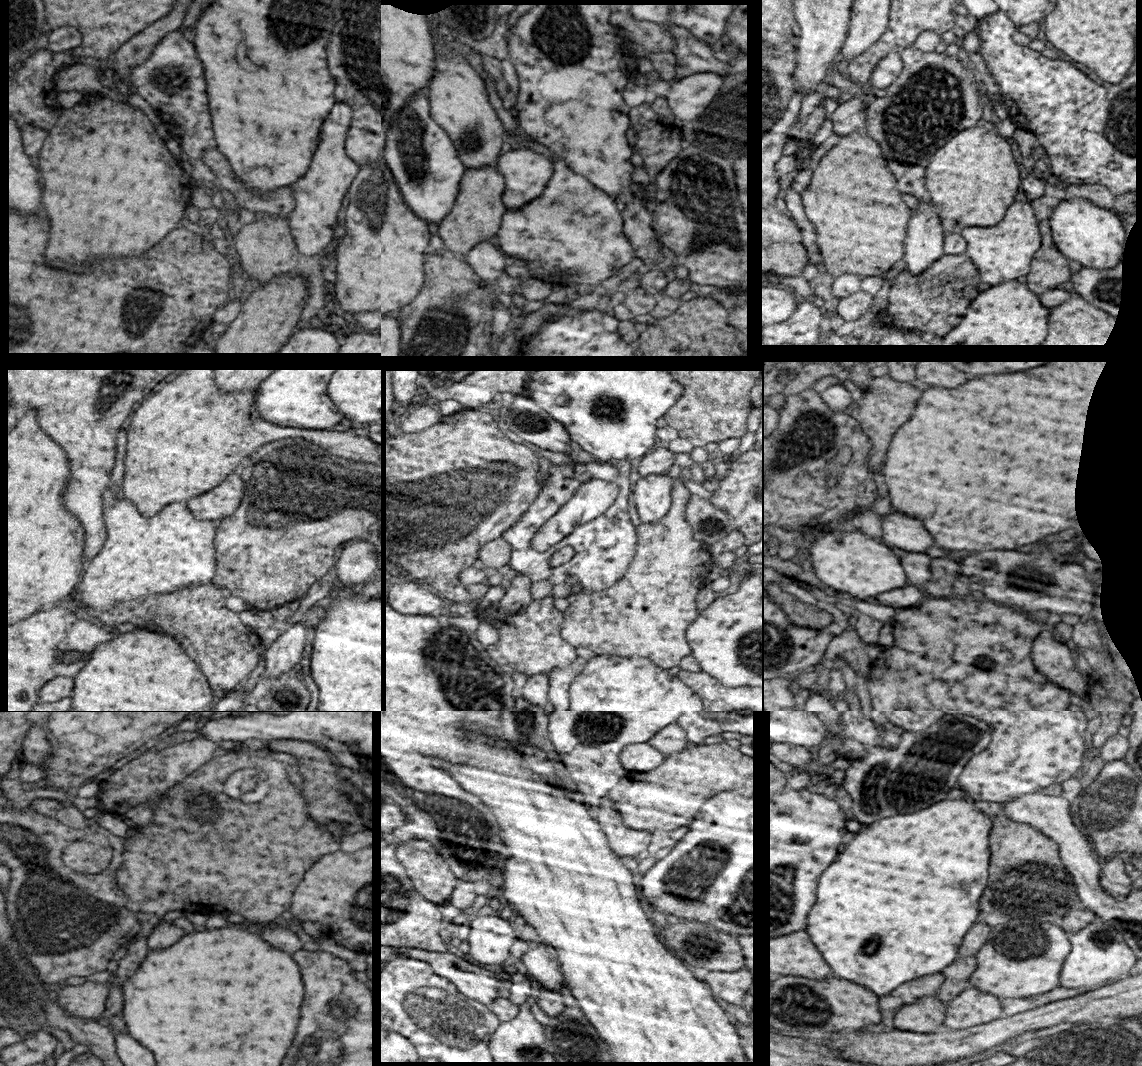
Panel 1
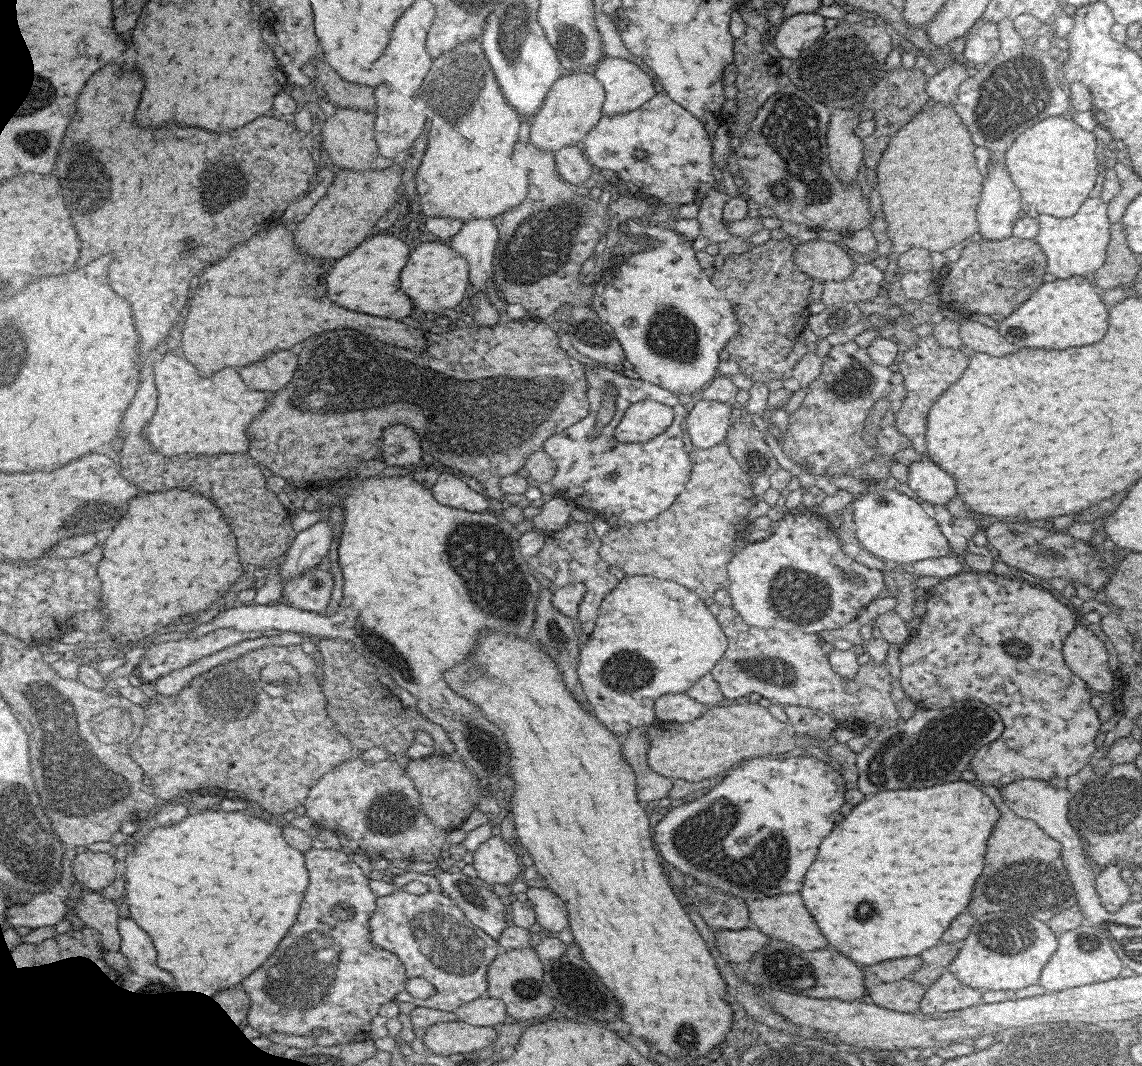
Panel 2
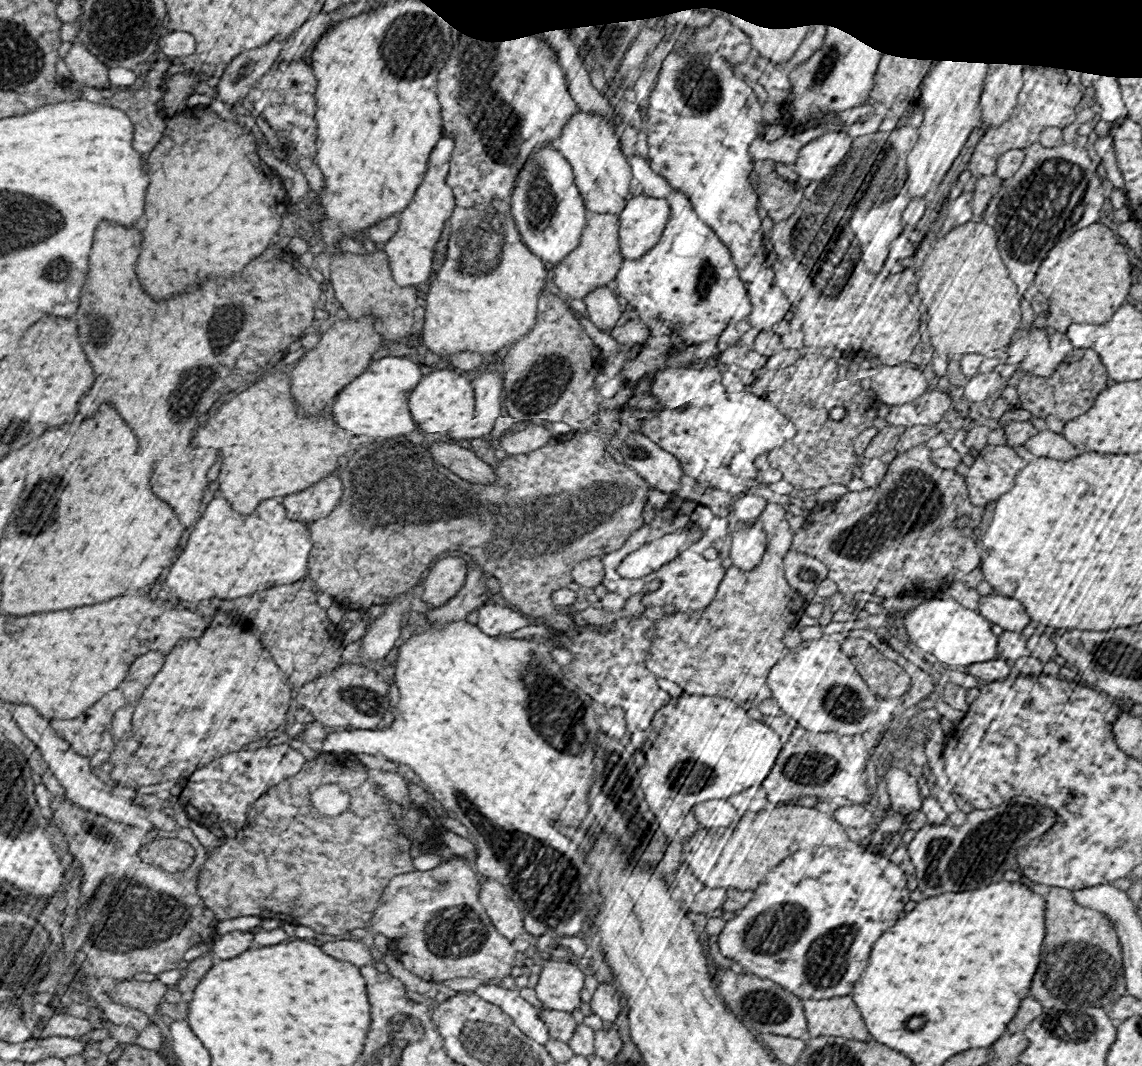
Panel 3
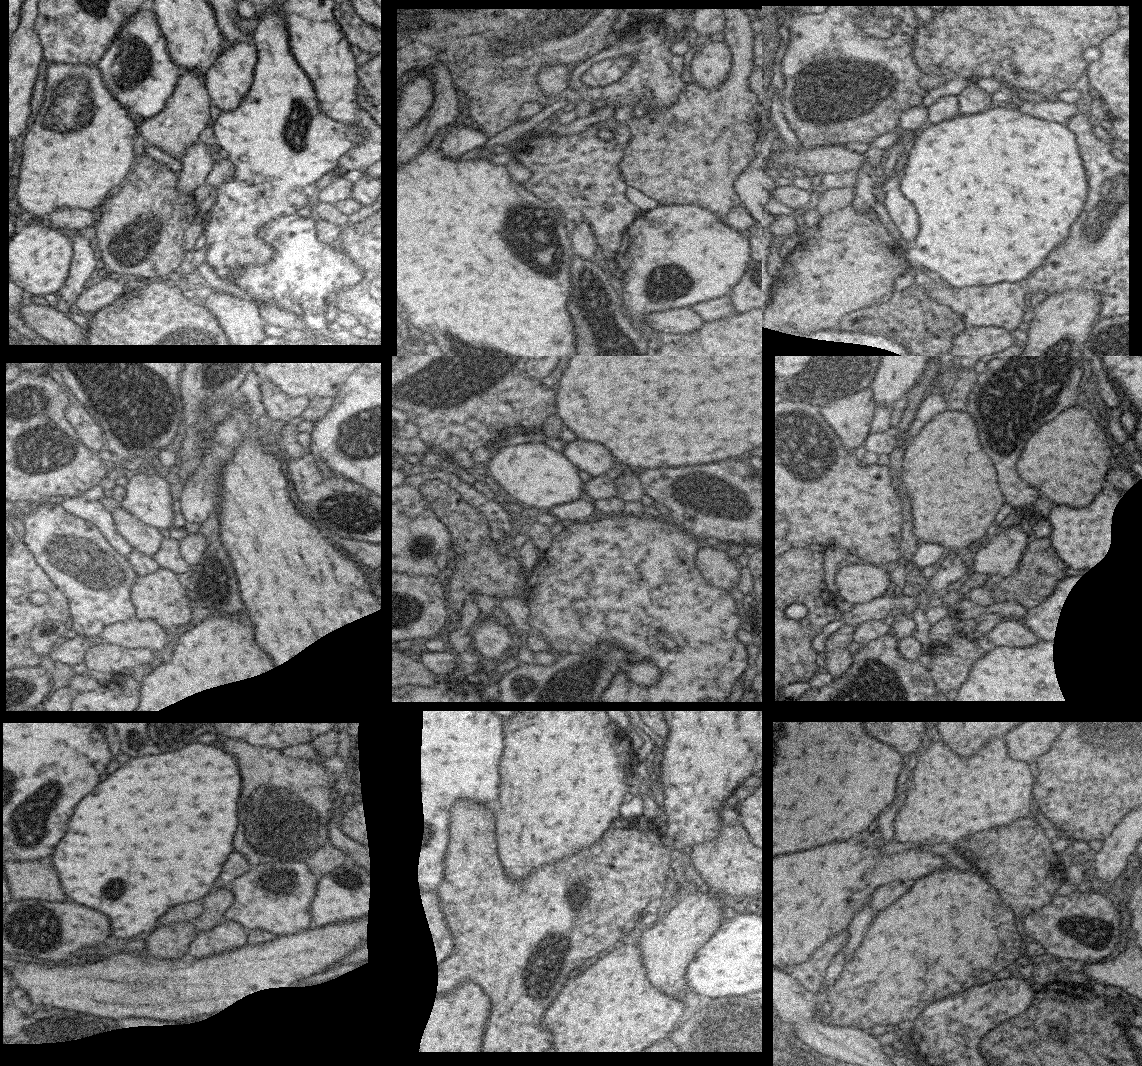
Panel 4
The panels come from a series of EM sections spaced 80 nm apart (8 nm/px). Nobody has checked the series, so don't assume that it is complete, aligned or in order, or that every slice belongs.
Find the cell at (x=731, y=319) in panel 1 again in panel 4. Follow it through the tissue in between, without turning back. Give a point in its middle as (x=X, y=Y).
(x=859, y=584)

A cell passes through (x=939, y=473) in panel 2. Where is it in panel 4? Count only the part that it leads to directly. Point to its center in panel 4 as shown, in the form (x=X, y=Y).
(x=588, y=456)

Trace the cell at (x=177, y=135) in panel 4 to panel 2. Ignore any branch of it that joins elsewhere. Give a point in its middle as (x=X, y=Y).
(x=572, y=106)

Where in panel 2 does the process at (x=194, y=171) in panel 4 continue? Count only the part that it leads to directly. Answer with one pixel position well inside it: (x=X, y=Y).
(x=570, y=162)

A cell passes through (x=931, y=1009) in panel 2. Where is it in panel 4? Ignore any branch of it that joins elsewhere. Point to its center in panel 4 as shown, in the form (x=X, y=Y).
(x=226, y=936)

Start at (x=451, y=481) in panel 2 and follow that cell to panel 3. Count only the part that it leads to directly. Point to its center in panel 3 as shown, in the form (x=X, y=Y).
(x=494, y=620)

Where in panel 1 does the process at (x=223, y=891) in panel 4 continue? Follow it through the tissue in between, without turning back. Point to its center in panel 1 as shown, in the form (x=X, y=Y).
(x=956, y=978)

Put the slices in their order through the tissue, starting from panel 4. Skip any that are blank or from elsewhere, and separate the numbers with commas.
4, 3, 1, 2

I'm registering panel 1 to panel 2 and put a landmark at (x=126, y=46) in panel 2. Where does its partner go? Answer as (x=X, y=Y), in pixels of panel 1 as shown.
(x=29, y=176)

